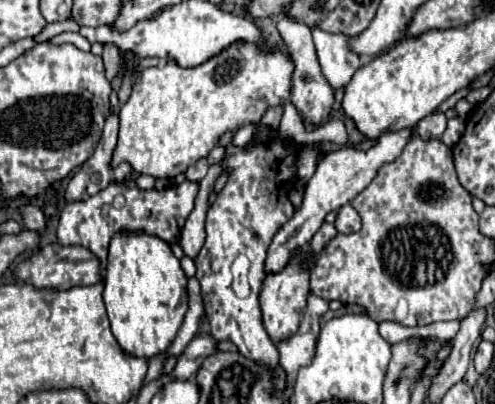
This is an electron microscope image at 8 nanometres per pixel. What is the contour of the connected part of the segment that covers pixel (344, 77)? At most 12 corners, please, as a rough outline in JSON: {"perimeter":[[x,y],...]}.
{"perimeter":[[312,29],[320,67],[332,89],[360,67],[346,35]]}

